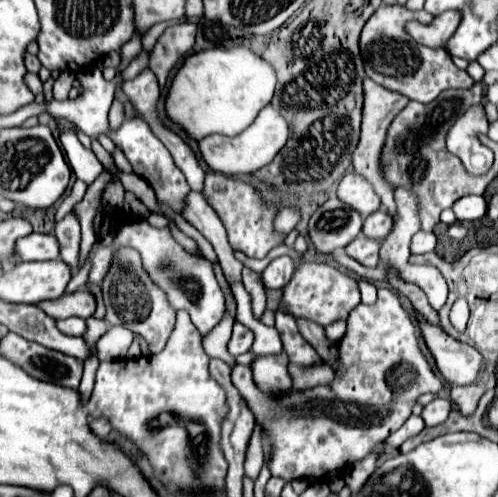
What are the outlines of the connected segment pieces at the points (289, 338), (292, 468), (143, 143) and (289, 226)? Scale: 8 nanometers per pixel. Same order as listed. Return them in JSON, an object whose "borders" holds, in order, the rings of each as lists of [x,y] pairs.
{"borders":[[[[276,313],[276,329],[280,333],[280,339],[282,339],[282,345],[284,345],[284,351],[290,359],[290,363],[294,363],[298,367],[322,365],[322,359],[318,357],[318,353],[298,333],[294,317]]],[[[378,289],[378,301],[374,305],[360,303],[356,311],[350,313],[348,331],[340,341],[340,361],[346,367],[346,375],[342,379],[334,379],[330,387],[314,387],[308,391],[292,389],[288,395],[278,399],[270,399],[254,385],[252,371],[248,367],[240,365],[232,369],[232,383],[246,399],[256,421],[264,427],[264,437],[270,447],[270,471],[274,477],[290,481],[300,477],[326,479],[330,471],[350,467],[364,459],[376,443],[384,441],[404,425],[420,395],[438,393],[442,389],[442,381],[436,377],[418,347],[416,327],[392,289]]],[[[140,117],[124,119],[120,129],[114,133],[110,131],[108,135],[116,145],[120,145],[120,149],[124,151],[126,159],[132,165],[132,171],[150,183],[150,187],[156,191],[158,201],[162,205],[168,205],[174,213],[180,215],[180,211],[184,211],[184,195],[188,195],[190,187],[182,171],[174,165],[170,151],[164,147],[164,143],[160,143],[160,139],[156,139],[156,135],[152,135],[152,129],[148,127],[148,123],[144,123],[144,119]]],[[[284,207],[284,209],[280,209],[274,227],[278,233],[290,233],[294,229],[294,225],[298,223],[298,219],[300,219],[300,215],[294,207]]]]}

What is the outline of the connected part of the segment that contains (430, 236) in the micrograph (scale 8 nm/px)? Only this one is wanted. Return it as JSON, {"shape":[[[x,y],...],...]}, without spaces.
{"shape":[[[420,230],[411,240],[411,254],[424,254],[433,251],[437,245],[437,237],[433,232]]]}

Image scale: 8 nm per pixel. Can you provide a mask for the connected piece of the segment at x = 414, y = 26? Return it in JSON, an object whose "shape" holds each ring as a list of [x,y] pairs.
{"shape":[[[444,11],[436,15],[436,19],[430,25],[422,25],[420,21],[408,21],[406,31],[408,35],[428,47],[444,47],[448,37],[456,31],[460,25],[460,11]]]}

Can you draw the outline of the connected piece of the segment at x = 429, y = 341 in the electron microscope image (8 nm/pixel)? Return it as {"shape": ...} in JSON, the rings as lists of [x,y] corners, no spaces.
{"shape":[[[416,311],[416,319],[420,321],[422,339],[428,351],[432,353],[442,377],[454,385],[474,383],[482,365],[480,353],[474,347],[452,339],[438,325],[428,323],[424,315],[418,315],[418,311]]]}

